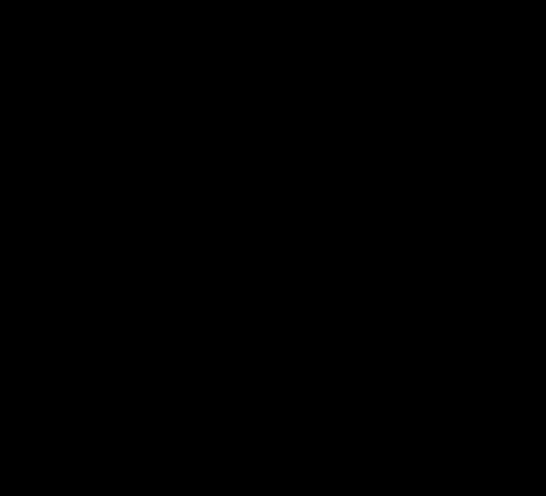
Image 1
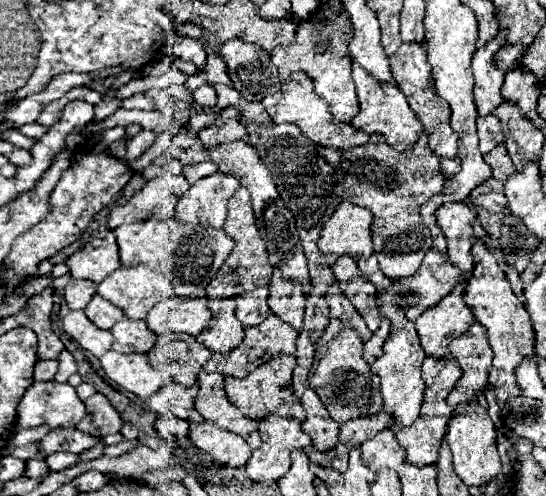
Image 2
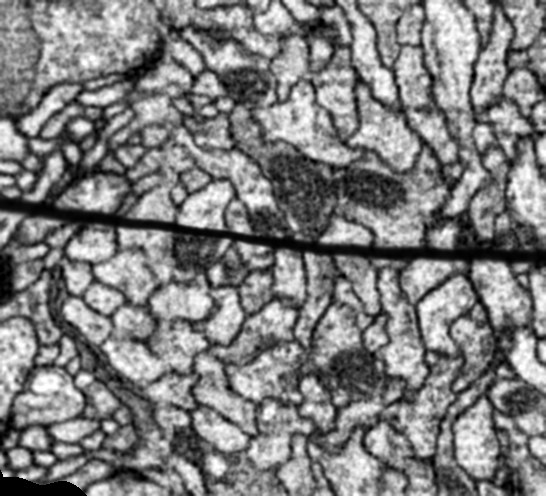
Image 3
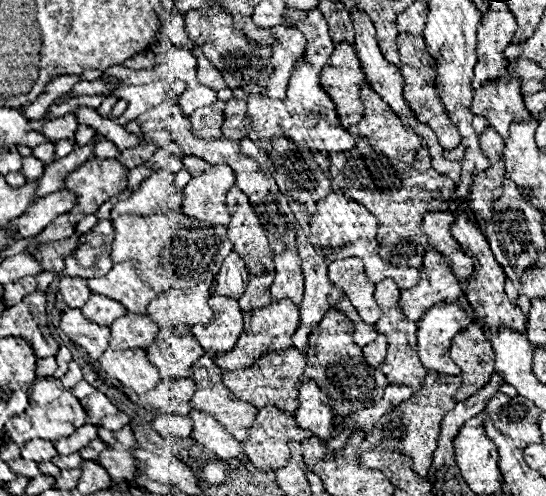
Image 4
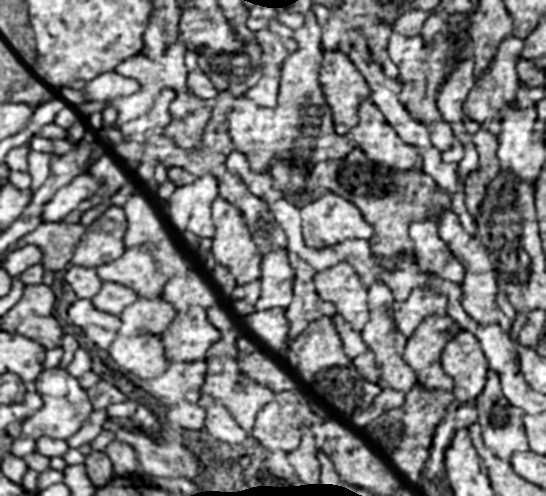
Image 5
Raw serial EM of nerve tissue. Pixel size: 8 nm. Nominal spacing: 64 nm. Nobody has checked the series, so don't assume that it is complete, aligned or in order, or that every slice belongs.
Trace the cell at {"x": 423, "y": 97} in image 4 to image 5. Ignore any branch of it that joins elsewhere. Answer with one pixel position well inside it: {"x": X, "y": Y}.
{"x": 421, "y": 68}

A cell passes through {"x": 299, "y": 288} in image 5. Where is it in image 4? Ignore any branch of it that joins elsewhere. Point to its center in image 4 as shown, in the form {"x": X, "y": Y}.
{"x": 321, "y": 295}

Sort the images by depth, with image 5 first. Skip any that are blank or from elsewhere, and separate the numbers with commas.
5, 4, 3, 2

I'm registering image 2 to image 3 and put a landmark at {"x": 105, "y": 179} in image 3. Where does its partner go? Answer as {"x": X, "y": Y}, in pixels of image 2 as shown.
{"x": 106, "y": 163}

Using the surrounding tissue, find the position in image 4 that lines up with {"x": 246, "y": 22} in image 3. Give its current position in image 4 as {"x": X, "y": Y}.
{"x": 247, "y": 13}

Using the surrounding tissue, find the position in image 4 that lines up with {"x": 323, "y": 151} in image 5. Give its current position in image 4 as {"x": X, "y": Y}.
{"x": 329, "y": 146}

